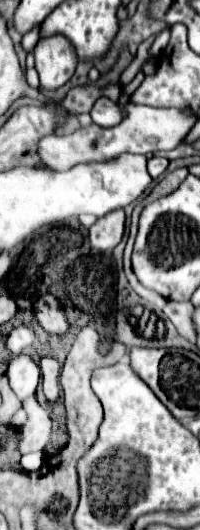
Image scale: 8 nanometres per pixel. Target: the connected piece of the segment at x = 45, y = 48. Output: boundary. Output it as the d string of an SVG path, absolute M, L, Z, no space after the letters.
M63 35L41 37L33 49L35 69L41 77L41 87L57 89L65 85L77 67L77 53L71 41Z

